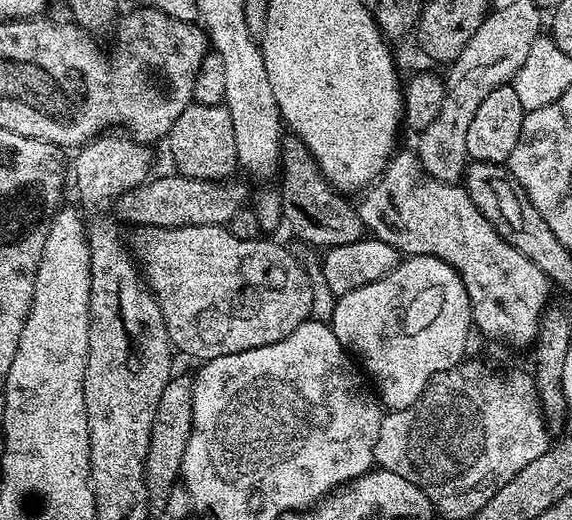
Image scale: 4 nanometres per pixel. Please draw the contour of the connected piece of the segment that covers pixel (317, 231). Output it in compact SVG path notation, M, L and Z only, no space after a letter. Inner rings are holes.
M287 135L281 141L281 175L283 173L283 221L303 241L311 245L320 245L326 251L341 247L345 243L357 243L365 230L359 210L351 205L346 196L327 181L320 171L309 147L299 137Z

